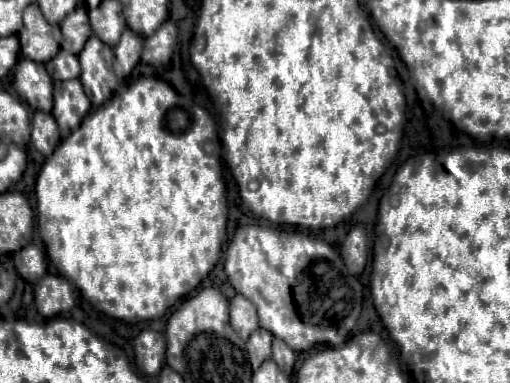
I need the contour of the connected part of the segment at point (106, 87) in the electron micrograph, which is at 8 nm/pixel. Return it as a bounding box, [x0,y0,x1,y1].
[79,36,117,108]

